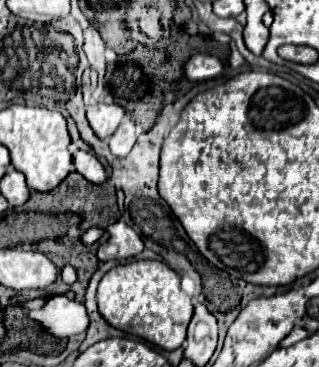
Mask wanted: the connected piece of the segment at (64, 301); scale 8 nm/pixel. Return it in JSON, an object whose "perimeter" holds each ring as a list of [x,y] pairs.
{"perimeter":[[[65,295],[51,297],[41,309],[31,310],[28,315],[39,325],[43,333],[53,337],[79,335],[89,325],[85,305]]]}

